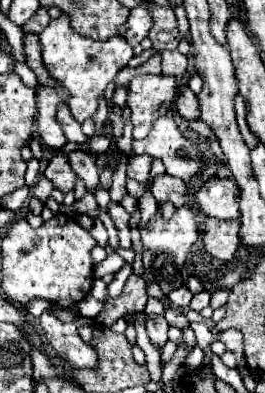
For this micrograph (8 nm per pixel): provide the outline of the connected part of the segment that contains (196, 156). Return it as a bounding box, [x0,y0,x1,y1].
[132,117,214,181]

